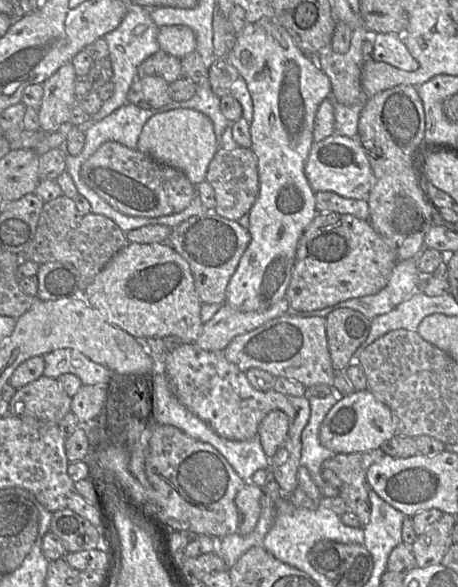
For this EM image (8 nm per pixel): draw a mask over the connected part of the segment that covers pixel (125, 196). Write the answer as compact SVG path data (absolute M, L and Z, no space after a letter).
M115 141L102 144L82 164L80 175L110 206L128 216L157 218L179 213L190 205L197 193L197 186L182 171Z

